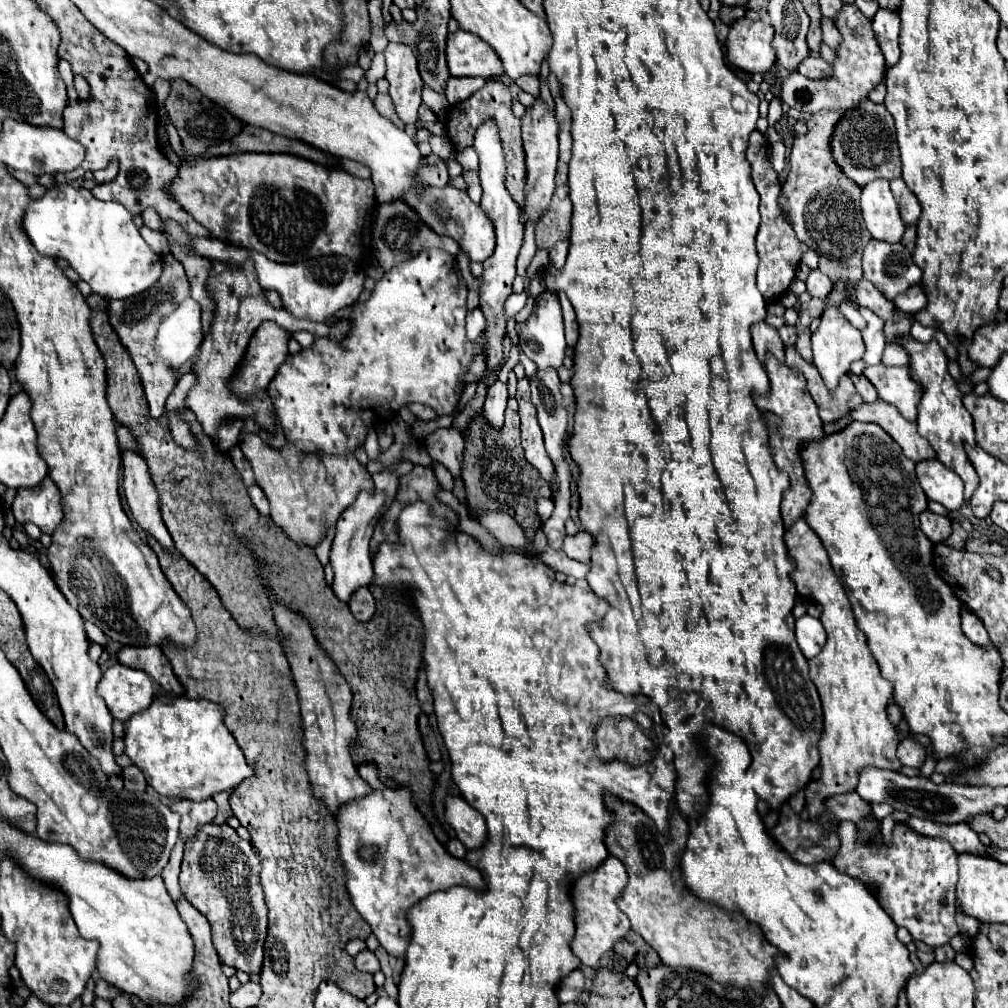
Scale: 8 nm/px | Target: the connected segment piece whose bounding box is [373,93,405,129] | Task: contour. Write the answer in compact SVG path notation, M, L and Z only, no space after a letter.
M379 93L377 97L375 97L375 101L373 101L373 105L375 105L375 109L383 115L383 117L387 117L393 125L397 125L398 128L404 129L405 124L397 115L395 115L395 109L393 109L393 103L391 103L391 97L387 95L387 93Z

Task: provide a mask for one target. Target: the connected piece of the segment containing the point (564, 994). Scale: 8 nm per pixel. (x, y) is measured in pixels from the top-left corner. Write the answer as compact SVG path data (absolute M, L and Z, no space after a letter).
M579 969L571 971L571 975L567 975L565 979L561 979L561 983L557 983L557 999L559 1003L569 1003L573 999L577 999L581 995L585 987L585 977Z

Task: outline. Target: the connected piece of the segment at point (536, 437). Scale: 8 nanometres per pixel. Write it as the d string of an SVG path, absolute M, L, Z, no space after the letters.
M523 377L517 383L517 401L519 401L519 415L521 415L521 443L525 449L527 461L541 473L541 477L551 483L553 479L553 461L549 459L545 445L543 445L543 435L541 427L537 423L537 411L529 399L529 379Z

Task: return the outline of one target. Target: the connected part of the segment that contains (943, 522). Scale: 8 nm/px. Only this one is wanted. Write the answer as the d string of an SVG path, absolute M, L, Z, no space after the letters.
M929 509L921 513L921 531L931 543L943 543L951 535L951 519L945 515L935 515Z

